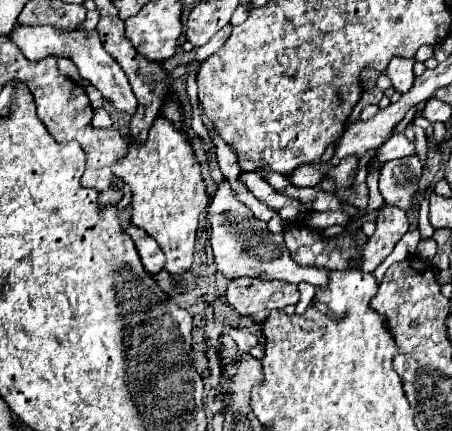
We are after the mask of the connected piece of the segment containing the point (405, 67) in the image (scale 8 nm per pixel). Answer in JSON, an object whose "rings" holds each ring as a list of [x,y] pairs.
{"rings":[[[392,58],[388,68],[386,68],[386,76],[392,80],[392,88],[400,94],[408,92],[412,82],[414,82],[414,74],[412,74],[412,66],[414,66],[414,60],[412,58]]]}

